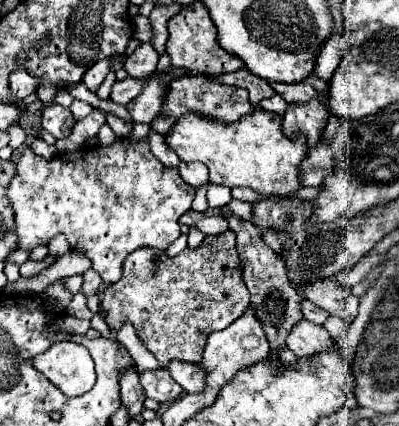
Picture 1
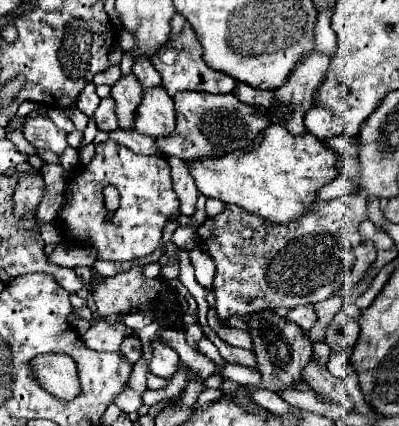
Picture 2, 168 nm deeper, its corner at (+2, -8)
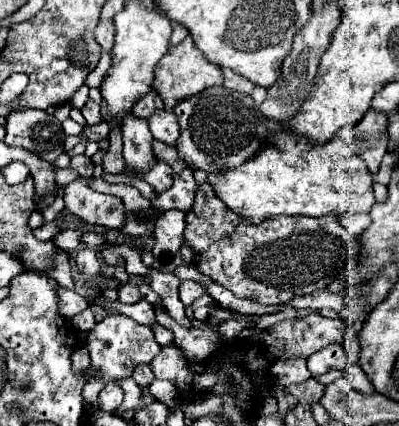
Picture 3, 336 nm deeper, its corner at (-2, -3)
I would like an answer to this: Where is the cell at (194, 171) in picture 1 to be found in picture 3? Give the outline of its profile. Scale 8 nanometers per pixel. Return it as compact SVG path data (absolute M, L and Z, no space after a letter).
M185 167L181 173L173 175L171 189L161 193L153 203L155 203L155 207L161 207L165 211L167 209L179 209L179 211L187 213L193 205L195 191L197 191L197 185L193 179L193 169Z

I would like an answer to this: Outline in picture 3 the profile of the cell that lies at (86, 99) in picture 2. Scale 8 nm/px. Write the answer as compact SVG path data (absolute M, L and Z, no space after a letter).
M89 99L87 105L83 107L83 115L85 115L85 119L87 119L89 125L95 125L95 123L99 123L99 119L103 119L101 117L101 107L93 99Z

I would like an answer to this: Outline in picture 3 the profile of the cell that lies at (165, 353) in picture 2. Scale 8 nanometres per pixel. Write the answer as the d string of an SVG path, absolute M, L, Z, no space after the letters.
M107 315L103 321L95 323L95 327L91 331L87 331L85 335L85 343L89 349L90 365L93 369L99 369L101 375L91 379L85 384L83 388L83 398L85 399L85 406L91 410L98 409L99 392L111 381L117 377L131 377L133 367L141 365L141 363L151 363L159 351L161 345L155 341L155 335L149 327L133 321L127 315Z

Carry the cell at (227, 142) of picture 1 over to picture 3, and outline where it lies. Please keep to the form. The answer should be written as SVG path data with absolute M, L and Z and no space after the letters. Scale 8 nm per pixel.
M283 131L273 137L259 155L247 159L243 165L229 171L209 173L207 183L231 211L253 225L275 215L321 217L329 213L369 213L375 203L367 165L341 137L315 145L303 135L287 135L287 131Z

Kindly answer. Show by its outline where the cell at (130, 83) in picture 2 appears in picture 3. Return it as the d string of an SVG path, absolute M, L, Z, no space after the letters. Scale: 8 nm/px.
M133 111L123 115L123 159L127 165L145 171L155 159L151 151L153 135L149 131L149 123L143 117L135 117Z

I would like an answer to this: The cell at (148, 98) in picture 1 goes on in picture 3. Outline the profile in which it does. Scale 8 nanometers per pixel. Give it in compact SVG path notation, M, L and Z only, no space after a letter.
M163 109L155 111L149 117L149 127L151 127L151 133L155 139L169 143L169 145L175 145L175 141L179 137L179 123L173 113L163 111Z

